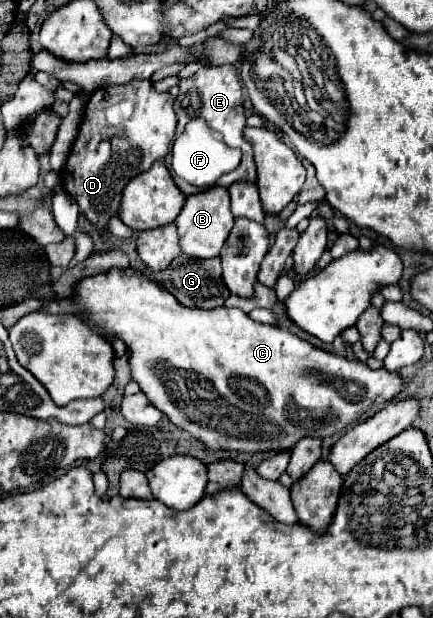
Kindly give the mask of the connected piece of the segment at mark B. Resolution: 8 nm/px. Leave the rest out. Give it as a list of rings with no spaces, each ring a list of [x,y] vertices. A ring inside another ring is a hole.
[[[211,187],[187,197],[179,217],[175,219],[181,251],[193,257],[217,257],[229,231],[233,229],[233,221],[235,219],[229,209],[229,191],[225,187]]]

